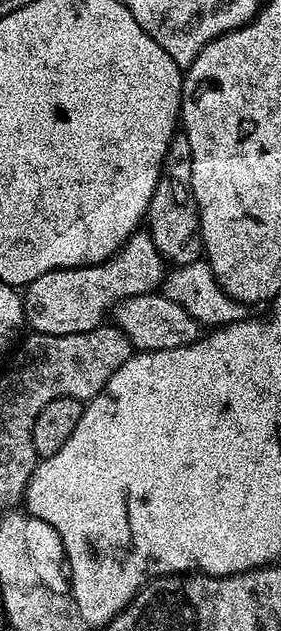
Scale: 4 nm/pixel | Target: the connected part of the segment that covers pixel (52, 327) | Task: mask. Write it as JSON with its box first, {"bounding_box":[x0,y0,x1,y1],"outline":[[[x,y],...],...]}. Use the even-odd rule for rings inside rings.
{"bounding_box":[22,230,166,334],"outline":[[[138,230],[124,247],[108,260],[85,268],[50,270],[22,292],[24,323],[32,332],[42,334],[82,334],[105,323],[104,315],[111,313],[126,298],[157,291],[166,279],[166,261],[158,254],[158,246],[147,231]]]}

